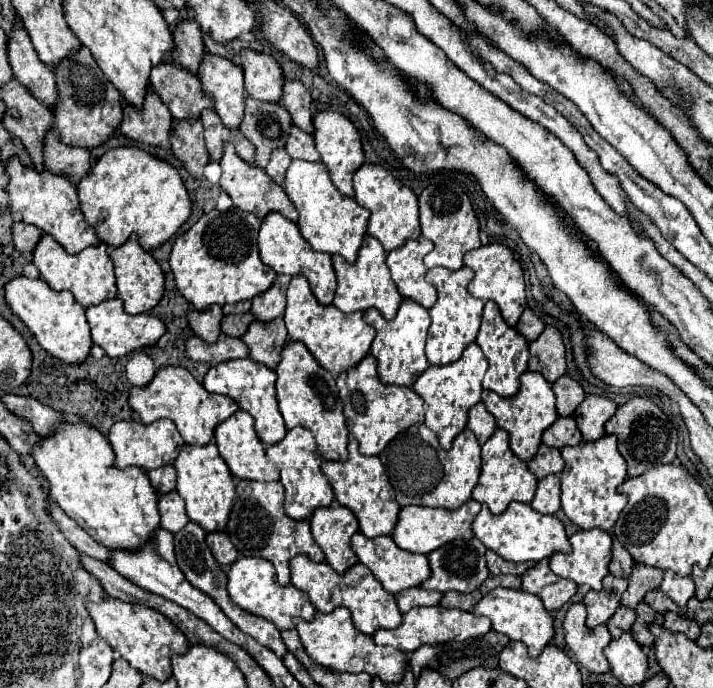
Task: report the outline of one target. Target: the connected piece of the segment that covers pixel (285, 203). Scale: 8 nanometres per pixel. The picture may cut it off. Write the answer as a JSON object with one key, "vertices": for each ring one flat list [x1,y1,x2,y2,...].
{"vertices":[[230,142,224,144,224,156,220,160,220,166,222,166,222,180,220,180,220,186,228,192,228,196,232,198,234,206,242,208,242,210,248,210,248,212,254,212,258,218,264,218,268,212,276,210,276,212,282,212,288,220,296,222,298,220,298,212,292,204,292,200,286,196,286,192,282,190,282,186,278,186,268,174,264,168,256,168,248,162,244,162,236,152,234,152,234,146]]}

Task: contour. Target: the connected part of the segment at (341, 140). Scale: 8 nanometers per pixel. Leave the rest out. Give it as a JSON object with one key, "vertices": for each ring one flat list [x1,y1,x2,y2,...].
{"vertices":[[318,112,312,122,314,122,314,142,316,142,316,150,320,152,320,160,326,164,334,186,342,194,354,196,352,174,364,164,364,152,362,152,360,134,358,134,356,126,346,116,336,114,336,112]]}

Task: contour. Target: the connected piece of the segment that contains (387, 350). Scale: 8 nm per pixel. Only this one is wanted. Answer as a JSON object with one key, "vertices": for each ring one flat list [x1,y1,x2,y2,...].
{"vertices":[[404,298,398,314,394,320,386,320,376,308,368,308,364,312,364,320,376,328,376,338,372,342,372,356,378,360,378,374,384,384,400,384,400,386,412,386,416,378,430,366,430,362,424,356,424,344,426,344,426,332,430,326,430,314,424,306,418,302,412,302]]}

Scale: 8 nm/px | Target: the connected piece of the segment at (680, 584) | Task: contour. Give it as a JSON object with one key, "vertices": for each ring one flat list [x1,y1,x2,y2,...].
{"vertices":[[670,570,664,572,664,580,660,584,662,592,668,594,678,606,686,606,686,602,694,596,694,580,690,576,678,576]]}

